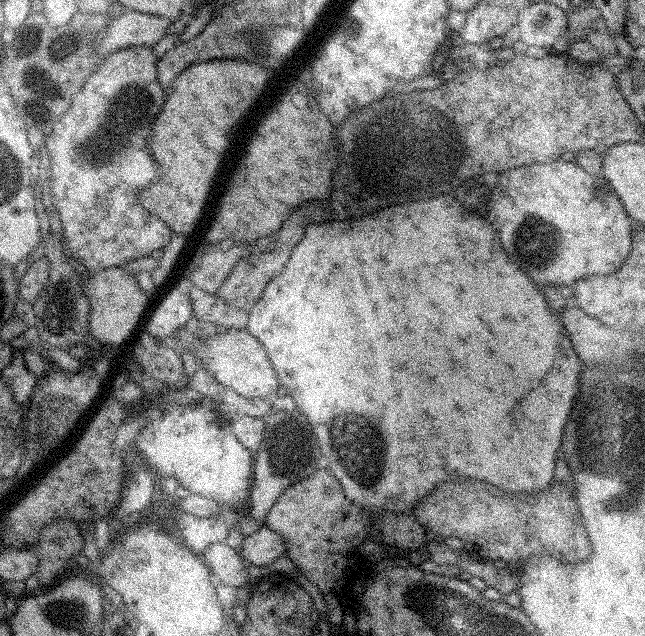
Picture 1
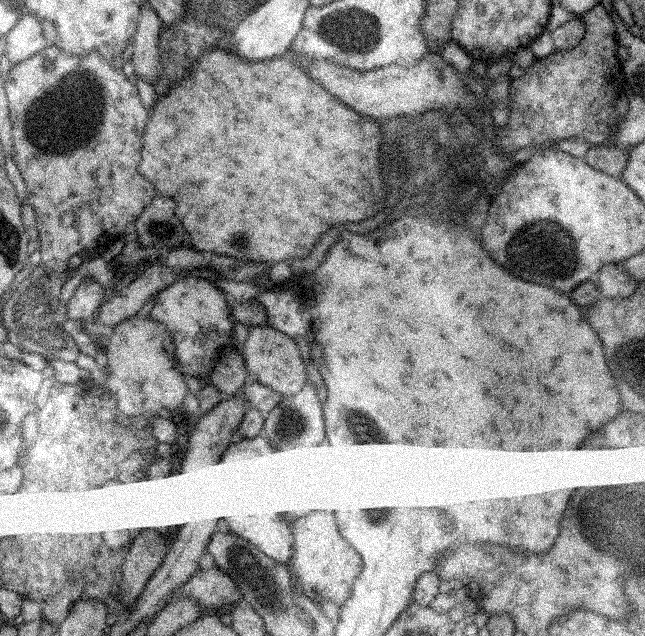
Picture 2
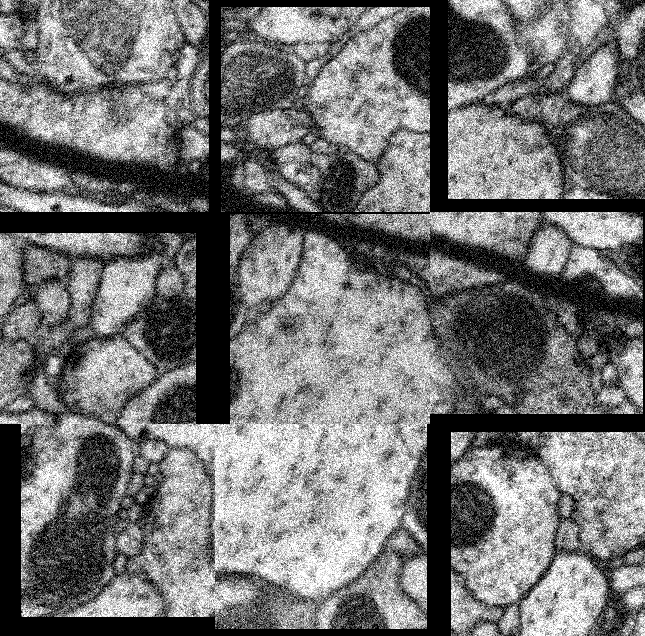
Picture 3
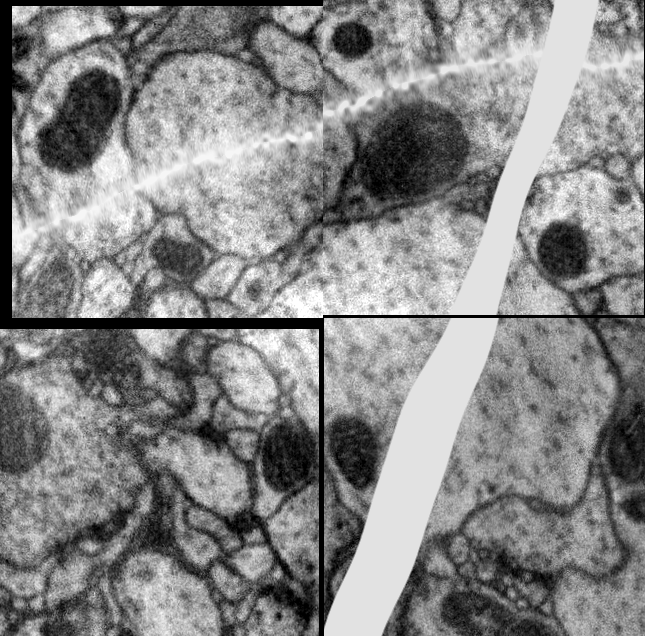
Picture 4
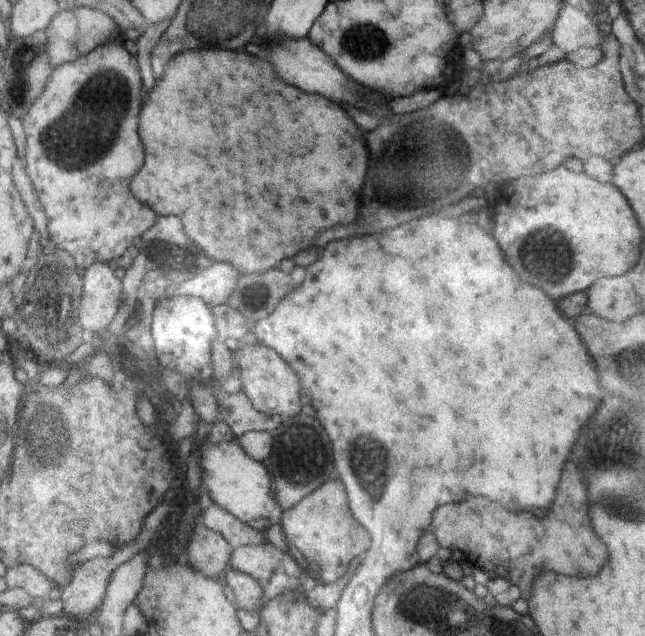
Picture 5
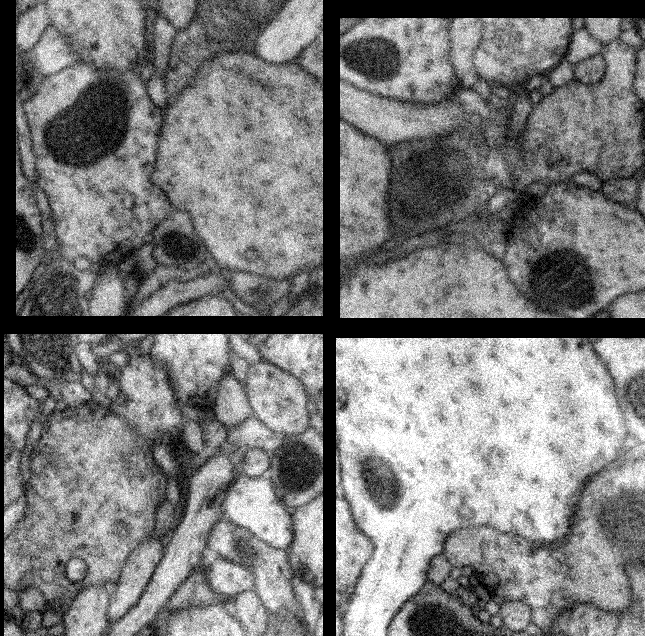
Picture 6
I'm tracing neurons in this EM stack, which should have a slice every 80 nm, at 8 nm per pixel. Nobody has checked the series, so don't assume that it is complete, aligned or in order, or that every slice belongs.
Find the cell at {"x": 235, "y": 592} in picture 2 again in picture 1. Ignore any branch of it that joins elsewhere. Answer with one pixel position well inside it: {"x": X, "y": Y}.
{"x": 267, "y": 545}

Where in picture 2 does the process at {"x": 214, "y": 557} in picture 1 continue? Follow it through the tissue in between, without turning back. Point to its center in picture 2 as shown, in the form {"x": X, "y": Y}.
{"x": 247, "y": 623}

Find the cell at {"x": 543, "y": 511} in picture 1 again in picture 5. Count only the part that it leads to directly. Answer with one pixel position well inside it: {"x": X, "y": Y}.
{"x": 517, "y": 546}

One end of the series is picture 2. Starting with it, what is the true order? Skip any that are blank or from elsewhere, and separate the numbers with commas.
2, 6, 3, 5, 4, 1

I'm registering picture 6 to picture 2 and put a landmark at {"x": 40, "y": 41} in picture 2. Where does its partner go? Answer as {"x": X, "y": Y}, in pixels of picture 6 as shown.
{"x": 56, "y": 61}

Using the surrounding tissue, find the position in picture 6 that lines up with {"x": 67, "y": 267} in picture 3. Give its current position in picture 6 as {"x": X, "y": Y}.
{"x": 214, "y": 555}

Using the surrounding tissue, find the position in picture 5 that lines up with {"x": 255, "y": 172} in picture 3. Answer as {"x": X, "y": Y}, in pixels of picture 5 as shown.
{"x": 129, "y": 329}

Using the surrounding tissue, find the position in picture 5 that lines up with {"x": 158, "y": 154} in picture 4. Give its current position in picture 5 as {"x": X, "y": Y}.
{"x": 168, "y": 148}

